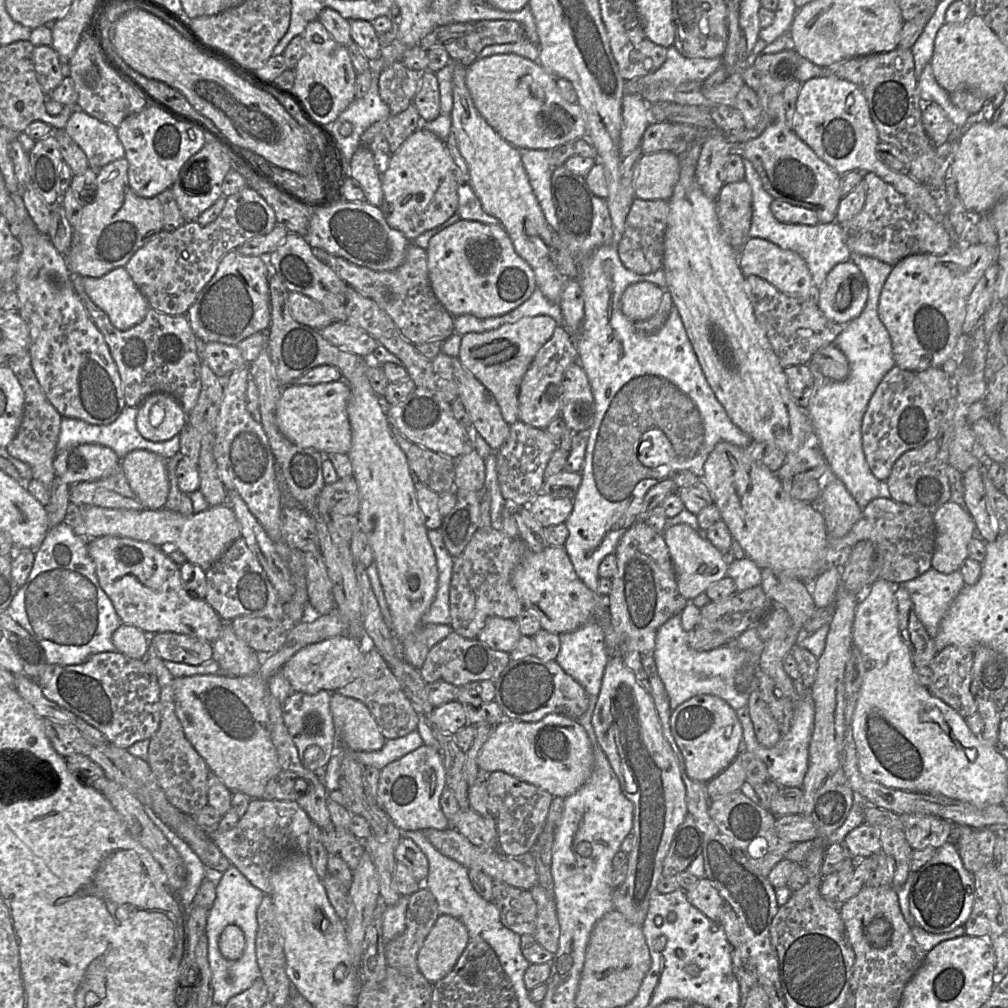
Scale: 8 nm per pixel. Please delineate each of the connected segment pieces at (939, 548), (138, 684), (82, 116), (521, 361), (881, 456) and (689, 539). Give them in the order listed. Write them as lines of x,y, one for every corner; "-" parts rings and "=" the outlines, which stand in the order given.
951,500
937,509
933,519
936,540
931,568
950,574
959,570
968,557
967,546
975,536
976,525
967,509
=
103,652
94,654
77,665
47,664
36,681
48,700
82,719
117,747
127,749
137,741
150,739
159,728
161,719
160,687
155,673
144,660
131,659
118,652
=
79,108
74,109
64,130
84,151
89,167
96,171
125,156
116,128
=
538,315
523,317
495,330
470,332
462,336
459,360
495,397
502,417
509,425
519,420
518,393
521,381
535,355
551,338
557,326
551,316
=
893,367
873,393
862,419
862,448
873,475
886,481
897,459
911,449
932,440
946,412
951,396
952,379
941,367
922,371
=
677,524
666,528
663,538
673,562
679,592
686,600
691,601
701,593
705,593
712,583
727,576
729,565
723,560
723,553
708,539
702,539
697,530
689,525

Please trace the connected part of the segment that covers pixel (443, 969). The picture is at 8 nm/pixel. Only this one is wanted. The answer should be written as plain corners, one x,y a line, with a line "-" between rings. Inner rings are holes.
440,914
418,951
419,972
431,984
444,978
453,969
469,940
467,928
460,920

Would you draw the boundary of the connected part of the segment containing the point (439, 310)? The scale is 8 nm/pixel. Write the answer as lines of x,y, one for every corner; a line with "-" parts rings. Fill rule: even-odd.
410,243
403,263
393,271
378,272
348,260
331,256
329,267
348,286
373,300
399,328
402,336
413,345
429,341
445,341
454,333
454,317
435,296
428,278
426,250

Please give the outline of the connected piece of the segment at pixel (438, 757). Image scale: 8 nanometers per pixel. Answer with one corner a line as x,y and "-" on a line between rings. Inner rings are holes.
423,744
402,758
391,762
380,771
378,802
401,831
424,831
429,828
450,828
440,806
446,787
443,755
440,749

